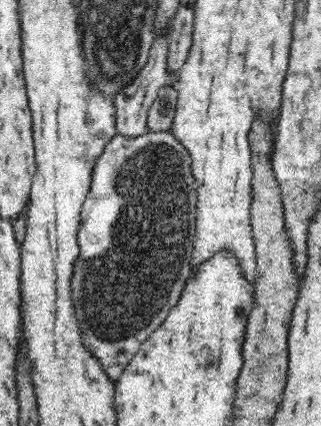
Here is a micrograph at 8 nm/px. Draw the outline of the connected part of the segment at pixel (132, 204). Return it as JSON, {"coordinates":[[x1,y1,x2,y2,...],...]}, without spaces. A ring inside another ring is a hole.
{"coordinates":[[146,130,140,136,124,136,116,134,106,146,102,154,98,156,96,165,92,171,91,185,82,206,77,243,80,253,74,263,71,277,71,298,76,312,78,326,82,332,84,347,100,361,104,373,115,382,124,372,126,366,135,357,143,342,165,321,171,308,178,302,188,278,191,276,191,258,193,253,195,237,195,222,197,209,196,181,191,171,189,152,182,143,174,138,171,130,166,132,149,132]]}

